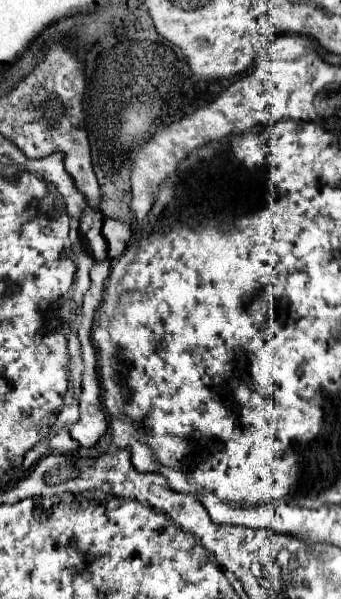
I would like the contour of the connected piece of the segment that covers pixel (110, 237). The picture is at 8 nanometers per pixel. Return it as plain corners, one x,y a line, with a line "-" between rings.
108,217
104,221
102,235
104,235
106,243
108,243
108,255
118,257
126,249
126,243
130,239
130,223

